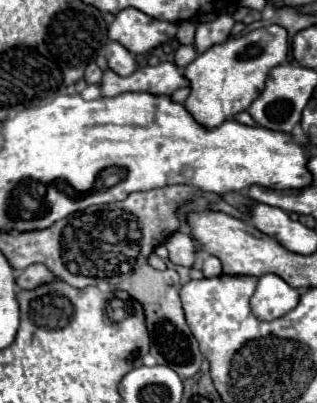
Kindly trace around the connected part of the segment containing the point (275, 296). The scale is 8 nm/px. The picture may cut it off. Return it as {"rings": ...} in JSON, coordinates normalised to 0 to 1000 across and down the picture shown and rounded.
{"rings":[[[842,677],[817,687],[792,737],[792,767],[823,797],[861,797],[912,777],[943,752],[943,722],[912,712],[880,682]]]}

